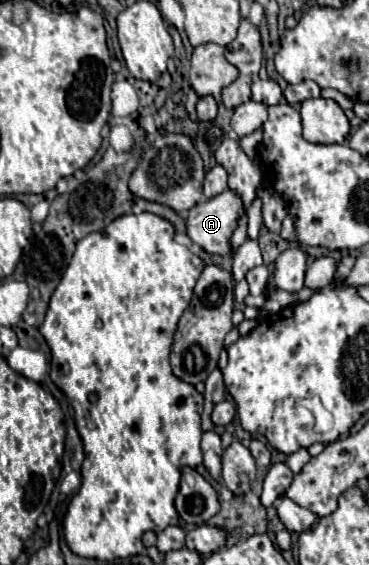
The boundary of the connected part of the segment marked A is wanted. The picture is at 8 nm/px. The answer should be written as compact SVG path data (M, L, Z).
M226 189L192 207L186 217L188 237L204 251L224 257L228 255L228 239L232 237L240 215L244 215L240 197L236 191Z

